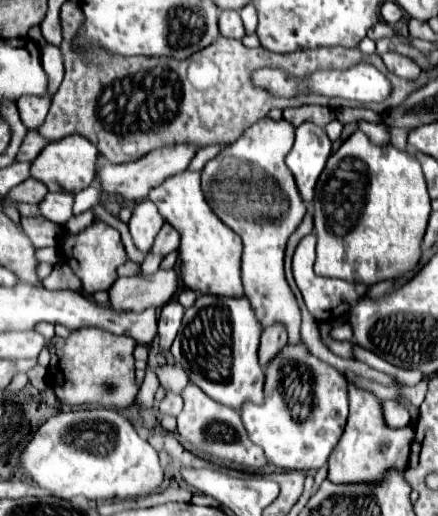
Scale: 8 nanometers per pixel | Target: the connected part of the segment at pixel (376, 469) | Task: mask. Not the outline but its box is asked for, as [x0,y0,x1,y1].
[327,385,415,485]

